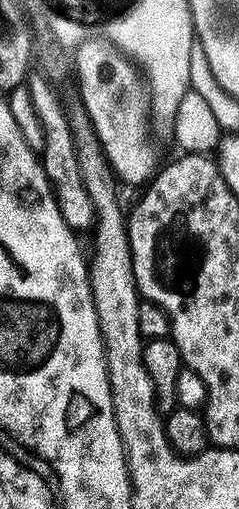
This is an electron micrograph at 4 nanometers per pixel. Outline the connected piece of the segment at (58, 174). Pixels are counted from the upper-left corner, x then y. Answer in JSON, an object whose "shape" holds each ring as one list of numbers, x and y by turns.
{"shape":[[48,90,39,91,39,100,41,114,46,122,46,148,42,161,52,190,56,193,56,203,70,229,77,232,91,231,96,225,96,213,92,207,90,192,86,192,86,184,82,180,82,168,78,168,78,152,72,129,62,113,62,108,58,108,58,100,54,100]]}

